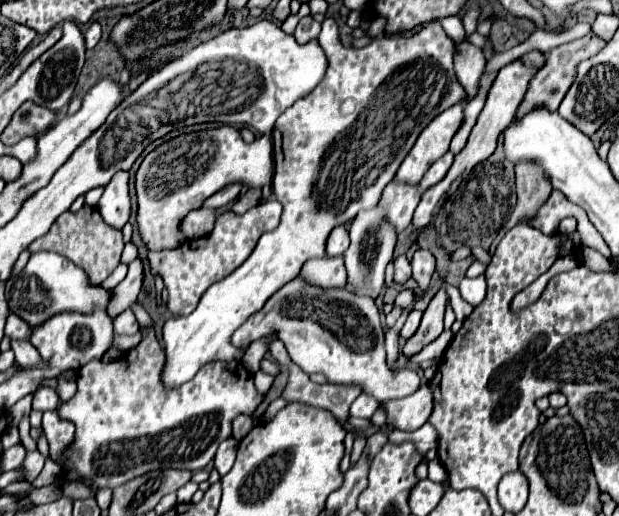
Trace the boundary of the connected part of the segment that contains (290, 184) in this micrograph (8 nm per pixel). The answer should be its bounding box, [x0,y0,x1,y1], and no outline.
[162,17,464,389]

